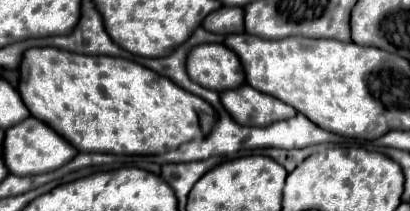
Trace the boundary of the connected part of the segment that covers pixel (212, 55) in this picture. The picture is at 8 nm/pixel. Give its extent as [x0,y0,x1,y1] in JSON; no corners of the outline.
[187,44,245,92]

